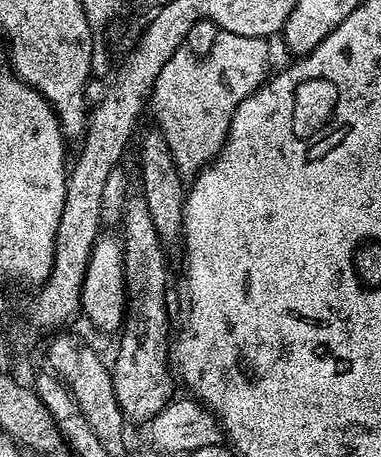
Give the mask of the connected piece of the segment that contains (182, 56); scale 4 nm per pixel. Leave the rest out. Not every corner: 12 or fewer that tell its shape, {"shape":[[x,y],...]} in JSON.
{"shape":[[270,44],[184,47],[149,101],[176,167],[222,153],[237,107],[264,84]]}

